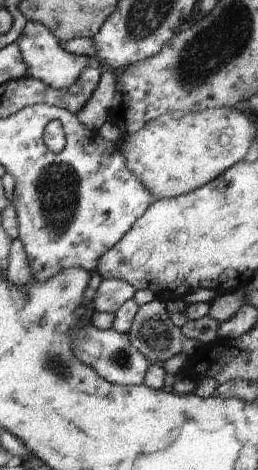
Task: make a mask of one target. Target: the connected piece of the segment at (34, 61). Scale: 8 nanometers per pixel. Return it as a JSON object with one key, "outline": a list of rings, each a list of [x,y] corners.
{"outline":[[[27,21],[21,36],[16,40],[23,60],[26,64],[27,76],[41,79],[53,88],[70,87],[72,82],[94,62],[88,56],[79,56],[68,53],[55,38],[51,31],[44,25],[35,21]]]}

